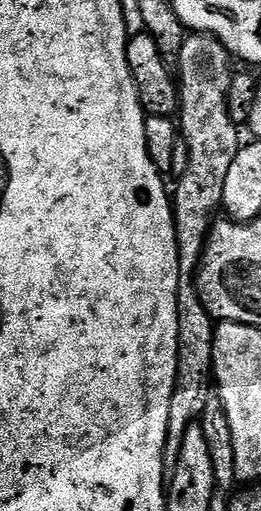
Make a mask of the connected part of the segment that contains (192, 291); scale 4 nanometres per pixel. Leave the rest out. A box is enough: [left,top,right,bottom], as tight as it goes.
[164,32,242,483]

